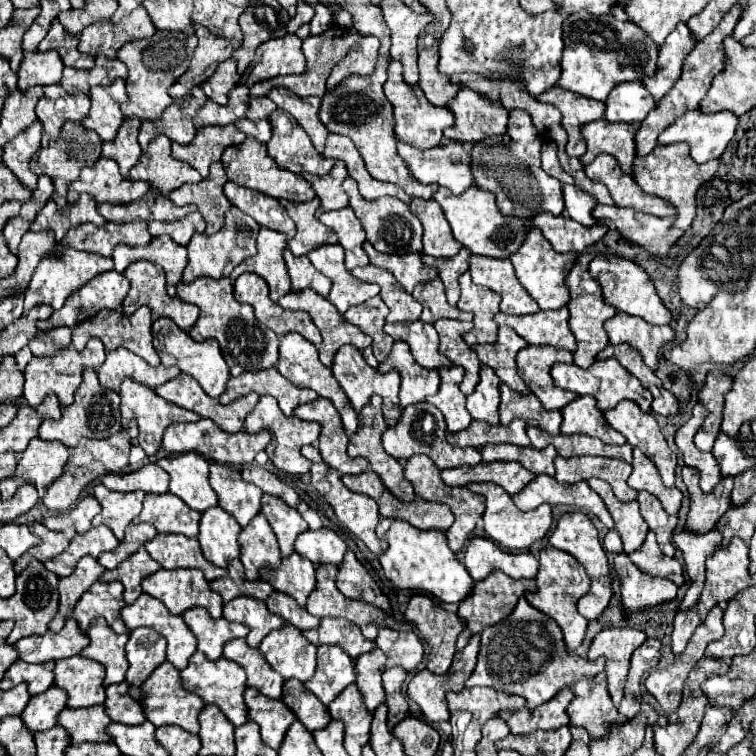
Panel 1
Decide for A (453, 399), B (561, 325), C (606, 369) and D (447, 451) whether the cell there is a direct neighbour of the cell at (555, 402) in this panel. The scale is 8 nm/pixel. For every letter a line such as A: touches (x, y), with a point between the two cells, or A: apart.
A: apart
B: touches (552, 345)
C: touches (556, 383)
D: apart

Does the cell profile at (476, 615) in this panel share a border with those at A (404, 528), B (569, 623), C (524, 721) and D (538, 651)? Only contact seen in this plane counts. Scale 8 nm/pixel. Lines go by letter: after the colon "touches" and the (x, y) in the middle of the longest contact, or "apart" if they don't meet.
A: touches (470, 593)
B: touches (532, 591)
C: apart
D: touches (505, 616)

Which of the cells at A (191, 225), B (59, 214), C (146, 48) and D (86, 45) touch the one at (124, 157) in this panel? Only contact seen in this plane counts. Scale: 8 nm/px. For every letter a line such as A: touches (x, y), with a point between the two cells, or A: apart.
A: apart
B: apart
C: touches (136, 116)
D: apart

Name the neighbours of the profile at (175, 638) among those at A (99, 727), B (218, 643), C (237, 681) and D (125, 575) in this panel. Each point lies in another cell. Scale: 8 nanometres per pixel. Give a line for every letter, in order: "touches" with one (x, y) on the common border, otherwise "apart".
A: apart
B: touches (190, 630)
C: touches (188, 660)
D: touches (135, 600)

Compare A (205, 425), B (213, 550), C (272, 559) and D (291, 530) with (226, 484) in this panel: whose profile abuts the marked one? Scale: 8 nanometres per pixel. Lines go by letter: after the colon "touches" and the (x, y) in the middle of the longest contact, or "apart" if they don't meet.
A: touches (222, 463)
B: touches (230, 515)
C: touches (251, 518)
D: touches (260, 501)

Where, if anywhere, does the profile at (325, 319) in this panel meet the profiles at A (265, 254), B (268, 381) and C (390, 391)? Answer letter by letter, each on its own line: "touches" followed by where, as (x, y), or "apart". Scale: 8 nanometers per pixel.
A: touches (283, 295)
B: apart
C: touches (340, 347)

